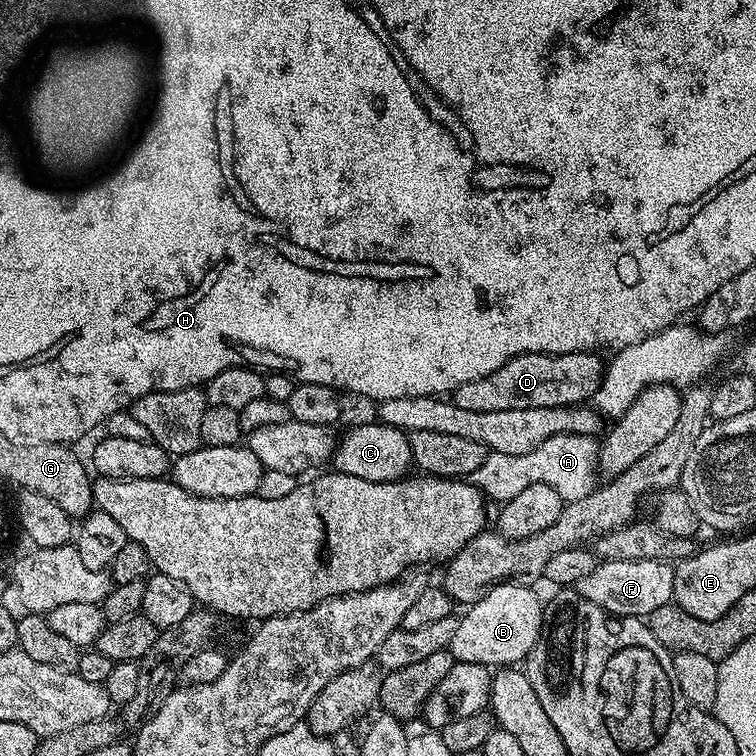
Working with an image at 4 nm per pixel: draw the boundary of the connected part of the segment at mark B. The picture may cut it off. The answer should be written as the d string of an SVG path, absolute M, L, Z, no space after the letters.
M499 584L467 609L454 630L451 653L456 662L474 662L489 666L516 666L527 661L534 650L544 621L544 604L535 587L523 584Z

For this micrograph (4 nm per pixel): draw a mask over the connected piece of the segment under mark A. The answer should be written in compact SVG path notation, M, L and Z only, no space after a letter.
M558 434L554 438L546 438L538 450L530 450L530 454L498 454L489 452L486 462L478 466L478 470L470 478L489 501L503 502L514 498L514 494L522 494L526 486L545 484L554 486L565 502L586 498L598 487L596 472L600 468L600 454L597 441L591 436L582 434Z

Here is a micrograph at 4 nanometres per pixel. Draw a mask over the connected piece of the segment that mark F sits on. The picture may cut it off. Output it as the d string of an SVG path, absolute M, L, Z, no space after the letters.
M604 560L578 586L579 592L594 606L614 616L647 618L658 606L672 603L674 567L666 561Z

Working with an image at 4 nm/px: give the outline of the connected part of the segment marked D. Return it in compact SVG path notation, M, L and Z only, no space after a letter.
M527 352L521 356L510 358L494 374L486 374L486 378L478 378L474 382L466 382L451 393L453 404L462 406L462 410L526 410L527 408L571 408L584 406L592 399L604 377L605 361L599 360L596 352L571 352L551 356L545 352Z

